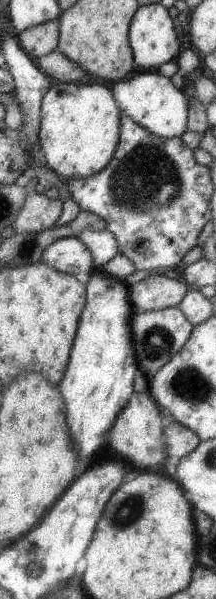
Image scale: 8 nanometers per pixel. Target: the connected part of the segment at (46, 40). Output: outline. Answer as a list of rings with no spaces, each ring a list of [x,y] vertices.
[[[55,19],[28,27],[17,33],[20,46],[33,60],[47,55],[58,46],[60,36],[60,19]]]

